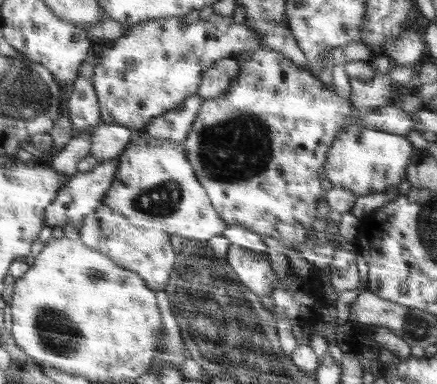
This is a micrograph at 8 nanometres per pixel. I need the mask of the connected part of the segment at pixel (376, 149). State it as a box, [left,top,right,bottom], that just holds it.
[324,127,413,196]

